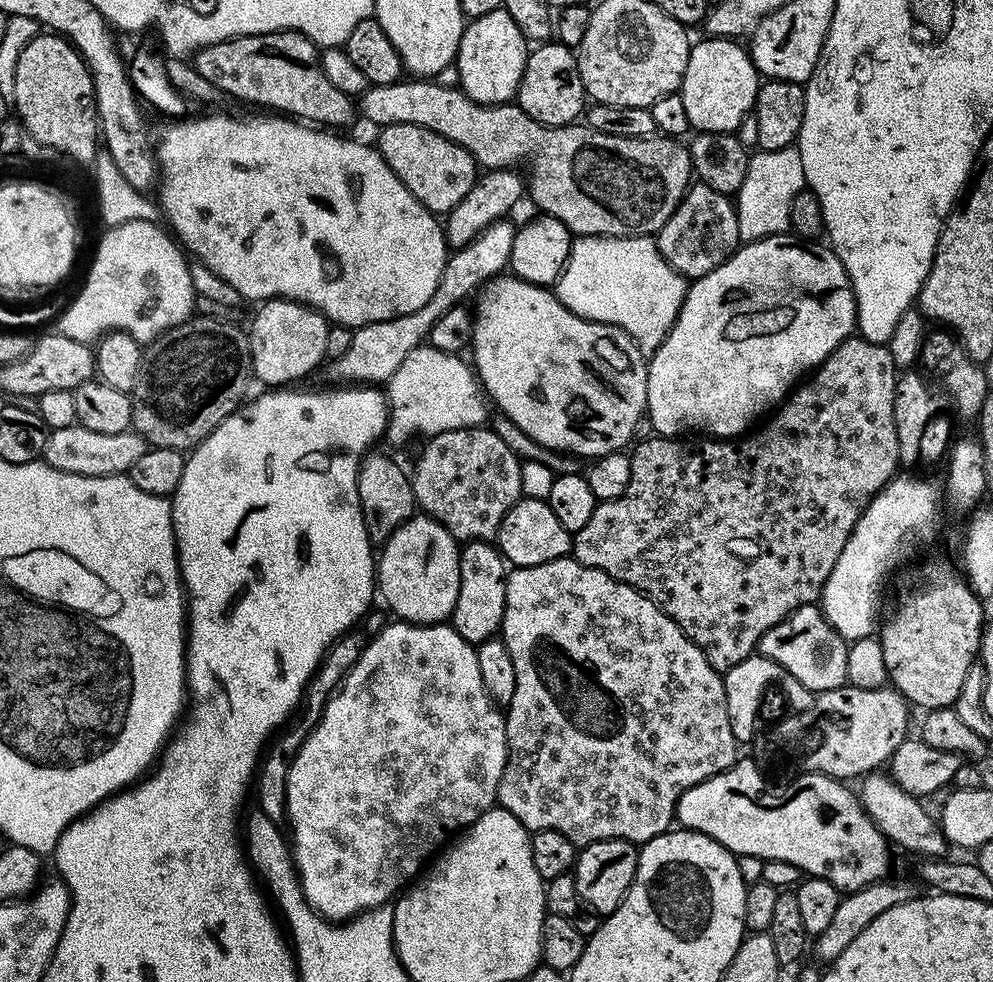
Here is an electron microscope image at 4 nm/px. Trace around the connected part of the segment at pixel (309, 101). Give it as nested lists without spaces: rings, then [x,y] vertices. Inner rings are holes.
[[[263,32],[262,34],[250,34],[249,36],[233,36],[230,40],[223,40],[217,44],[211,44],[205,48],[200,49],[199,52],[195,53],[194,66],[198,70],[198,74],[202,74],[202,78],[206,78],[206,82],[214,82],[218,86],[218,90],[225,97],[233,96],[236,100],[245,100],[248,104],[261,104],[261,109],[264,110],[275,110],[280,114],[287,114],[292,118],[299,118],[304,122],[311,122],[316,126],[323,126],[328,130],[344,130],[348,123],[352,119],[357,119],[358,108],[354,103],[353,97],[347,96],[342,90],[338,90],[338,86],[333,86],[330,82],[330,78],[326,78],[324,68],[320,65],[320,57],[322,55],[321,49],[318,45],[313,42],[310,38],[306,38],[300,32]]]

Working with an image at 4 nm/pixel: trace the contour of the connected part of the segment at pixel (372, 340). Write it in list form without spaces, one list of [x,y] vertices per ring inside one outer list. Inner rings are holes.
[[[505,218],[494,222],[474,242],[465,248],[457,248],[448,257],[442,270],[442,278],[438,282],[438,290],[430,294],[430,302],[414,310],[414,314],[406,314],[398,318],[390,318],[382,322],[370,322],[366,326],[355,329],[350,338],[350,347],[346,354],[335,357],[327,365],[329,381],[351,382],[356,386],[384,386],[388,379],[402,366],[406,354],[410,350],[421,347],[429,339],[431,328],[447,311],[456,305],[463,305],[467,296],[471,297],[481,286],[496,279],[509,267],[511,251],[517,225],[511,224],[511,219]],[[472,292],[472,293],[471,293]]]

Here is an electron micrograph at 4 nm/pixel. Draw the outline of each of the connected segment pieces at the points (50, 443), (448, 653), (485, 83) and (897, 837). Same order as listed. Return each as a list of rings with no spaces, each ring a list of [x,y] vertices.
[[[74,423],[49,431],[42,460],[43,463],[70,474],[118,476],[128,473],[134,462],[138,462],[138,458],[142,458],[149,447],[137,432],[131,430],[122,434],[94,434],[94,430],[86,430],[81,424]]]
[[[407,622],[395,623],[396,624],[386,625],[385,628],[373,638],[373,640],[371,637],[371,639],[365,643],[362,654],[358,658],[358,662],[354,662],[354,666],[351,670],[344,675],[344,680],[340,683],[339,688],[327,697],[328,705],[325,706],[324,713],[321,714],[320,721],[316,724],[316,729],[314,729],[313,732],[301,742],[300,749],[298,749],[297,752],[295,749],[294,755],[291,757],[288,765],[288,781],[286,782],[284,807],[286,809],[287,827],[292,827],[292,836],[290,832],[292,859],[296,861],[296,872],[300,876],[300,885],[304,891],[304,897],[308,899],[308,904],[315,912],[319,912],[324,919],[333,922],[350,920],[359,916],[361,912],[368,912],[372,908],[379,908],[387,905],[389,901],[391,901],[393,897],[395,897],[397,893],[399,893],[401,889],[403,889],[405,885],[407,885],[409,881],[411,881],[413,877],[415,877],[417,873],[419,873],[421,869],[429,863],[430,857],[441,851],[440,843],[442,843],[451,832],[457,831],[456,833],[459,833],[461,830],[467,829],[468,825],[473,824],[476,819],[483,814],[483,812],[494,807],[497,803],[496,791],[498,790],[498,782],[502,778],[502,770],[506,766],[506,758],[508,757],[508,739],[506,738],[506,730],[504,729],[505,713],[497,707],[490,697],[488,697],[486,694],[486,686],[482,686],[482,670],[478,670],[478,654],[476,653],[475,647],[470,642],[466,642],[462,638],[462,634],[455,632],[455,630],[452,629],[451,623],[448,622],[441,622],[438,624],[410,624]]]
[[[504,7],[469,19],[464,25],[454,61],[460,91],[479,104],[507,104],[515,101],[529,51],[529,41],[525,40],[518,26],[514,26],[514,18],[510,18]]]
[[[869,773],[862,781],[861,804],[868,816],[880,828],[889,841],[900,847],[920,854],[924,858],[943,857],[948,849],[948,841],[941,825],[930,816],[917,797],[902,790],[887,773]]]

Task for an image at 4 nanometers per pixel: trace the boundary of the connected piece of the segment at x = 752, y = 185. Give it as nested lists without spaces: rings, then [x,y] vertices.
[[[799,147],[762,152],[753,151],[748,158],[746,182],[742,182],[734,197],[738,214],[738,230],[741,241],[751,242],[767,236],[778,236],[789,231],[792,224],[792,207],[796,195],[805,191],[804,171]]]

